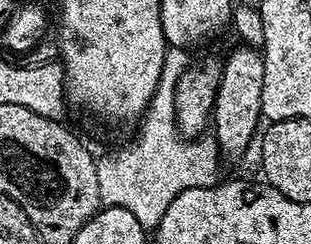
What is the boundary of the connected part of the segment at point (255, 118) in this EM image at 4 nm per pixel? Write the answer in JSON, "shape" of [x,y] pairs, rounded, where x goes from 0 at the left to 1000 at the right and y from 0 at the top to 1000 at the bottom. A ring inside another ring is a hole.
{"shape":[[[772,193],[749,201],[736,217],[736,238],[720,238],[711,270],[711,336],[698,361],[698,402],[685,426],[685,471],[678,484],[682,525],[691,533],[698,607],[714,631],[775,627],[801,590],[817,590],[820,566],[833,545],[833,516],[842,508],[839,471],[839,393],[846,389],[846,307],[852,303],[849,230],[823,197]]]}

